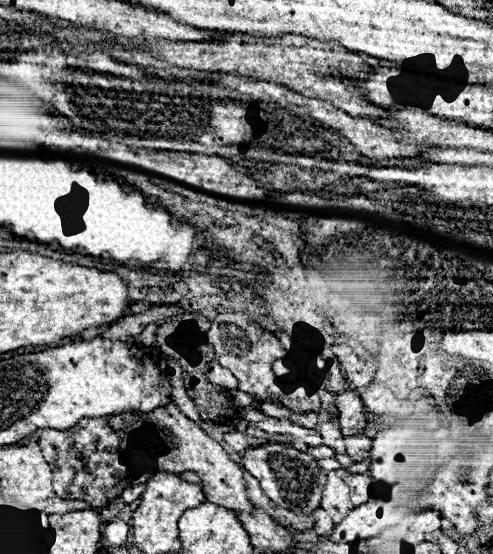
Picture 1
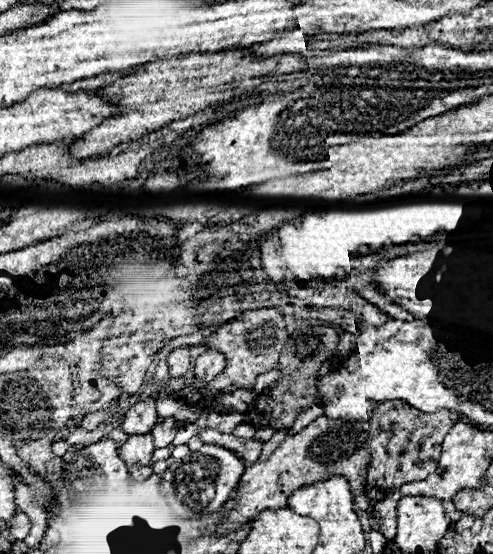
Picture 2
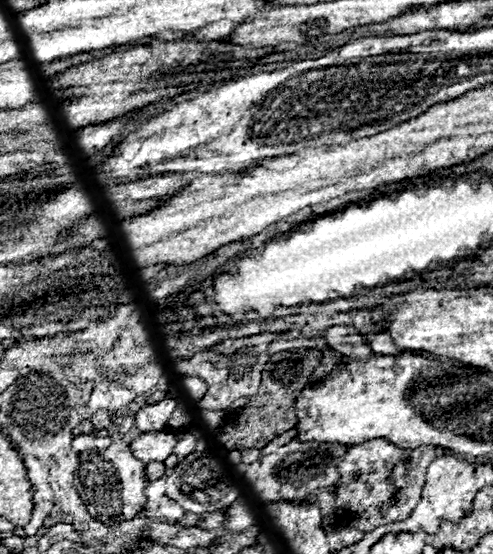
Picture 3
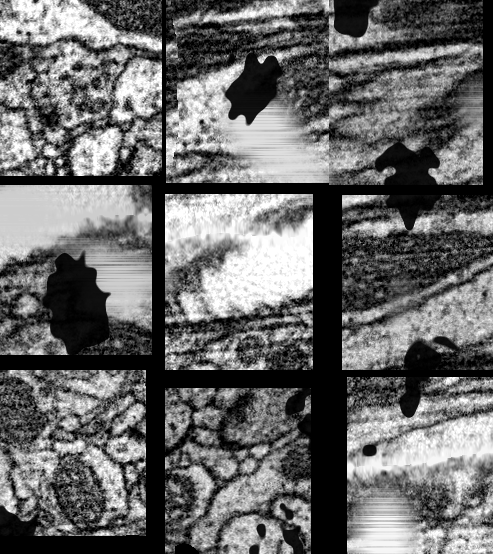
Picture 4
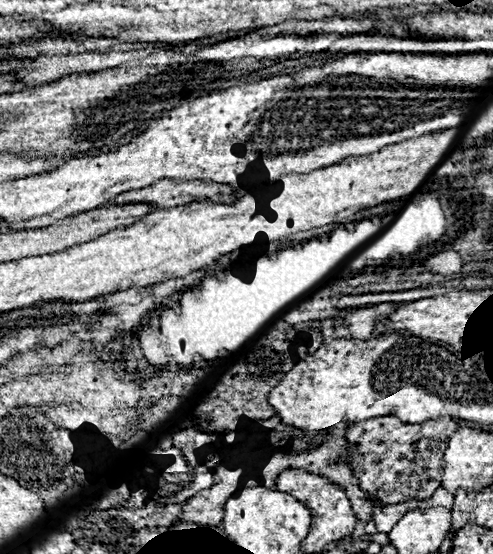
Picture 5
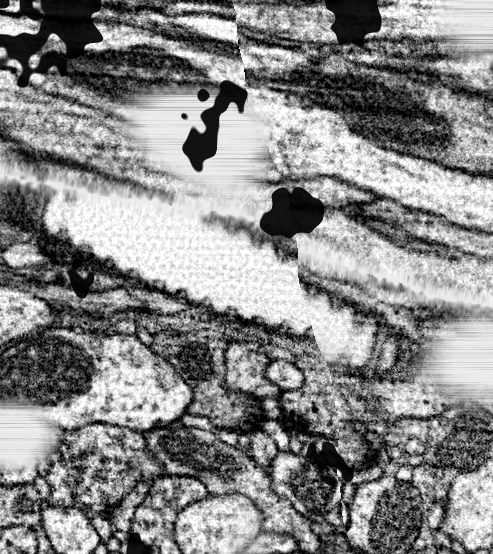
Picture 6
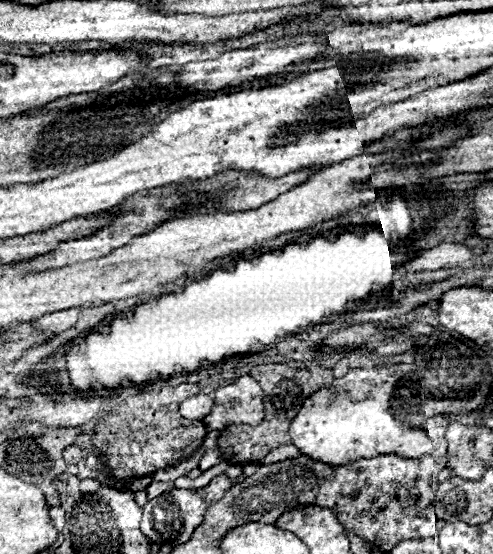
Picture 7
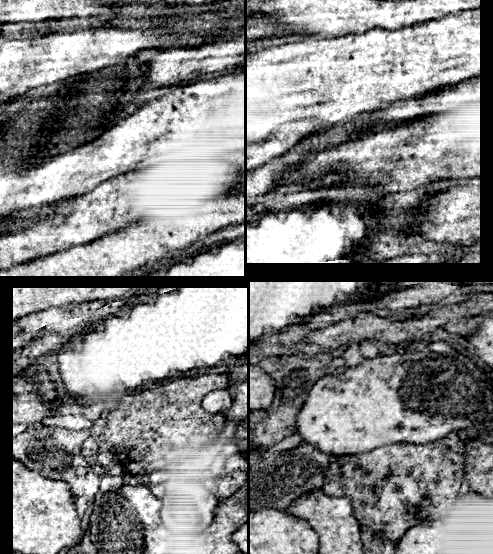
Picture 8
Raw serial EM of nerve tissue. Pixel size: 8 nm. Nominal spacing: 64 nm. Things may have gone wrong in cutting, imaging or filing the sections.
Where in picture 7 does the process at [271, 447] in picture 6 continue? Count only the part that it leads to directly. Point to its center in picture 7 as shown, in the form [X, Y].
[222, 484]

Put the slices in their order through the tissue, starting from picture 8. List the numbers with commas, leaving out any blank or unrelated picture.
8, 7, 6, 5, 4, 3, 2, 1

